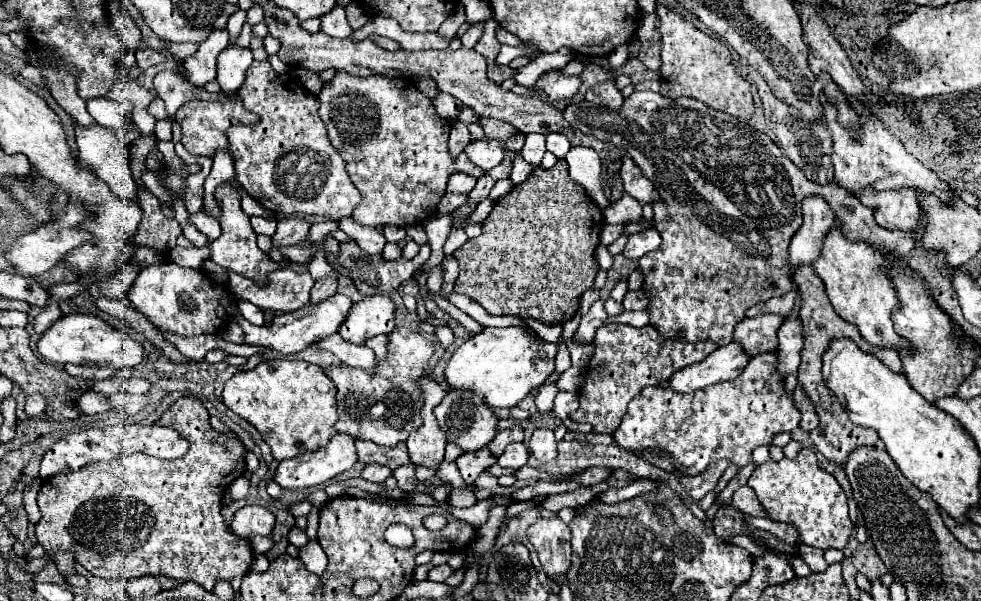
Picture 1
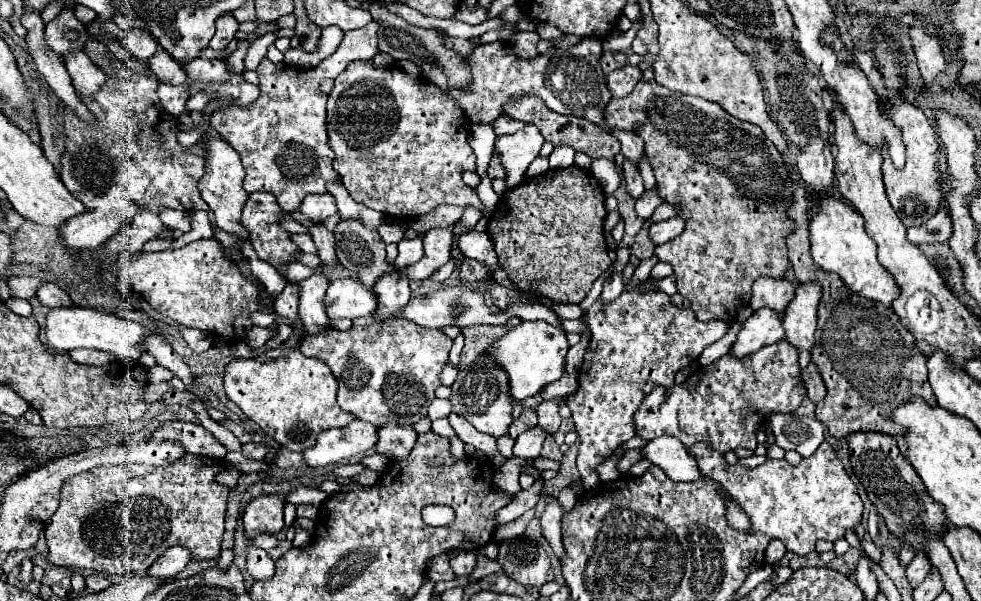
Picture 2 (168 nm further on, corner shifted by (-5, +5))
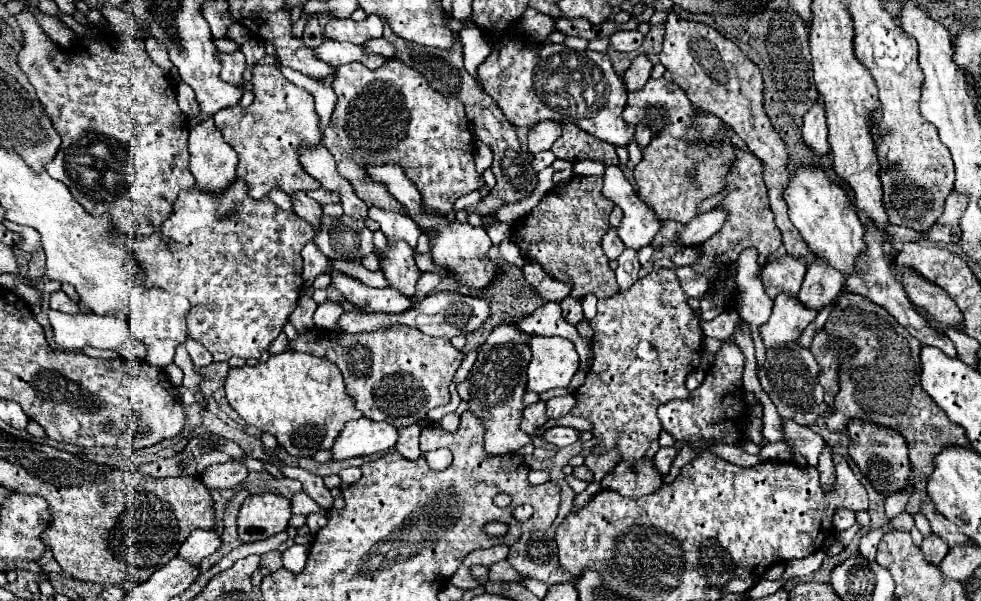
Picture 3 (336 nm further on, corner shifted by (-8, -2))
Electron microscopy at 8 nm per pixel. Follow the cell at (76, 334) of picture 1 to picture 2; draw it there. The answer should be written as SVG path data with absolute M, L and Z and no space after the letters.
M61 307L61 309L51 309L47 315L47 327L45 335L49 341L49 347L57 353L69 353L73 349L99 349L113 353L121 359L137 361L141 357L141 345L145 339L145 331L139 323L123 319L119 315L103 313L97 309L83 309L83 307Z

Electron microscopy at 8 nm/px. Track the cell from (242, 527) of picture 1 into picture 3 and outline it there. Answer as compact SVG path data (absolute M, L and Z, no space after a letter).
M256 494L248 496L238 512L238 534L248 542L266 540L288 528L290 500L278 494Z

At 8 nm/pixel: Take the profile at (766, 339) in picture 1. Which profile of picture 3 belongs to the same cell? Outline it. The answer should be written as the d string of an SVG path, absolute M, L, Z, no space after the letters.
M786 254L776 260L770 260L762 268L762 282L770 298L776 298L778 294L788 294L788 296L798 296L800 284L806 274L806 262Z

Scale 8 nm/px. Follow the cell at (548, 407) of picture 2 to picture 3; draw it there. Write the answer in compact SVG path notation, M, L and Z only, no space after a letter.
M568 394L568 396L558 396L558 398L550 398L548 400L548 410L546 410L546 414L548 414L548 418L562 418L564 414L568 414L572 408L574 408L574 404L576 404L576 400L574 400L574 396L572 394Z

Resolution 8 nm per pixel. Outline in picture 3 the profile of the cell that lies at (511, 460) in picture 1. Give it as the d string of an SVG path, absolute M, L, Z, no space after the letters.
M554 426L544 434L544 442L550 442L554 446L570 446L576 440L580 440L580 430L568 428L568 426Z

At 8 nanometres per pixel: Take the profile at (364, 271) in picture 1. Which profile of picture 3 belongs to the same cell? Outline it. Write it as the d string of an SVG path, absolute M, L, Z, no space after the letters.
M322 216L314 244L330 260L354 260L362 262L364 256L372 254L374 242L372 232L362 220L352 216Z

